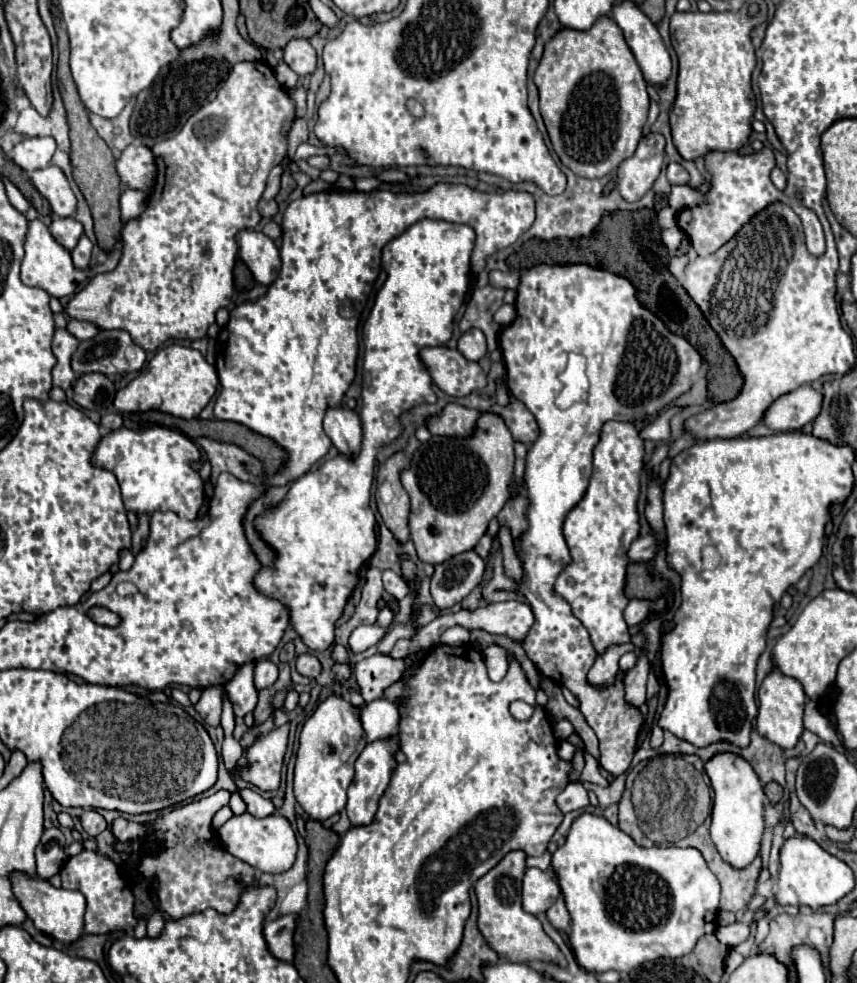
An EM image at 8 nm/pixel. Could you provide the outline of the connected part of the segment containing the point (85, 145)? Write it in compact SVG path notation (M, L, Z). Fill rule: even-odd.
M51 8L55 16L55 28L59 34L59 62L57 62L57 80L61 88L61 96L67 108L69 116L69 126L71 126L71 162L73 162L73 178L83 192L91 214L95 222L95 236L97 244L105 250L111 252L115 244L121 240L121 212L119 212L119 196L121 196L121 178L115 170L115 158L105 144L105 140L97 134L97 130L89 122L89 114L85 112L85 104L81 104L81 98L77 96L77 86L73 84L73 76L69 76L69 36L65 32L63 22L57 18L57 10Z

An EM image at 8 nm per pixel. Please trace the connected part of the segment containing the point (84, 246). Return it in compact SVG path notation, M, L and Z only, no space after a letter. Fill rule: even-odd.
M83 236L83 238L79 240L79 244L75 246L75 250L71 252L75 268L79 268L79 270L89 270L89 262L91 262L91 248L93 248L91 240L89 240L87 236Z

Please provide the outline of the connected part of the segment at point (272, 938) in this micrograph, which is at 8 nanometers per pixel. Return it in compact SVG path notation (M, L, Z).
M297 914L293 916L281 916L263 928L263 936L267 940L269 952L283 962L293 960L293 930L295 930L295 920Z

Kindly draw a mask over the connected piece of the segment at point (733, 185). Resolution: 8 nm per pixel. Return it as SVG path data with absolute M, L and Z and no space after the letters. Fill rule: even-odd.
M763 148L761 152L753 152L749 156L741 156L737 152L709 152L705 156L705 170L711 172L711 188L705 194L705 200L699 206L683 208L677 214L677 226L689 236L693 248L699 256L709 256L717 252L725 242L729 242L757 212L767 208L769 204L783 202L789 204L797 212L797 216L803 222L803 232L807 240L807 250L815 256L825 252L825 238L819 218L813 210L803 208L800 203L800 195L788 197L779 192L773 182L769 180L769 172L775 166L773 150Z

